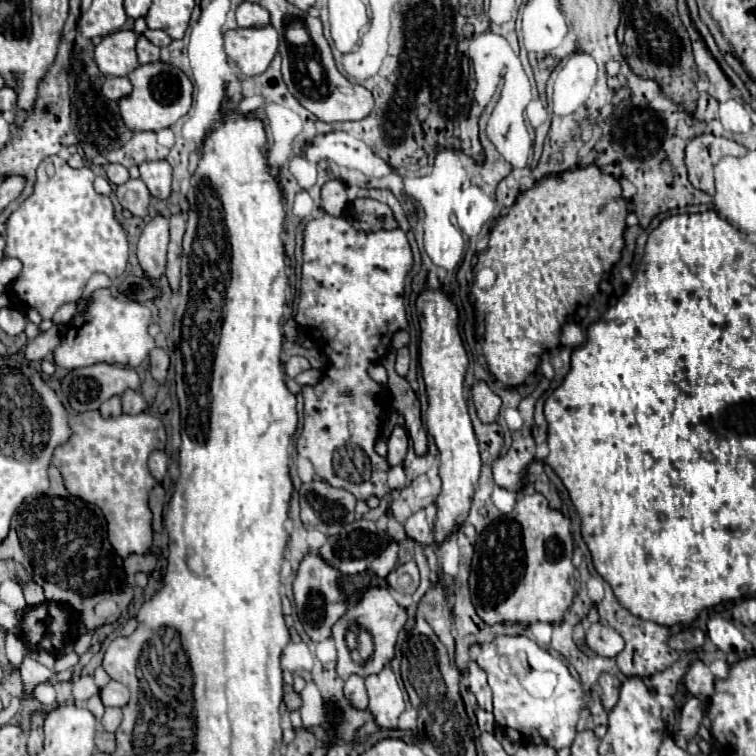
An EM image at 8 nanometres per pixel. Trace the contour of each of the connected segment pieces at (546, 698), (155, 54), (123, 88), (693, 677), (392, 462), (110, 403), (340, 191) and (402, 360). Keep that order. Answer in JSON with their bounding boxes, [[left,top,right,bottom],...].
[[477,634,583,750],[137,36,159,64],[103,78,133,100],[685,660,715,704],[387,426,409,466],[99,396,123,418],[321,180,347,216],[395,348,409,376]]

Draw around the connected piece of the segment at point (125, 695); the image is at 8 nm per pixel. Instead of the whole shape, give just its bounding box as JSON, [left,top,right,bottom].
[101,680,129,708]

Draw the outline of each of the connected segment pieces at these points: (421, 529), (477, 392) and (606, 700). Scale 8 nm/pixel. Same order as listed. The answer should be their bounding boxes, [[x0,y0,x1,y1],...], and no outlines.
[[405,510,433,544],[471,380,501,422],[599,674,621,710]]

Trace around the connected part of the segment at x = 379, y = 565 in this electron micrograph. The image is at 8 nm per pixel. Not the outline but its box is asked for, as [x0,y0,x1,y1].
[371,544,397,578]

